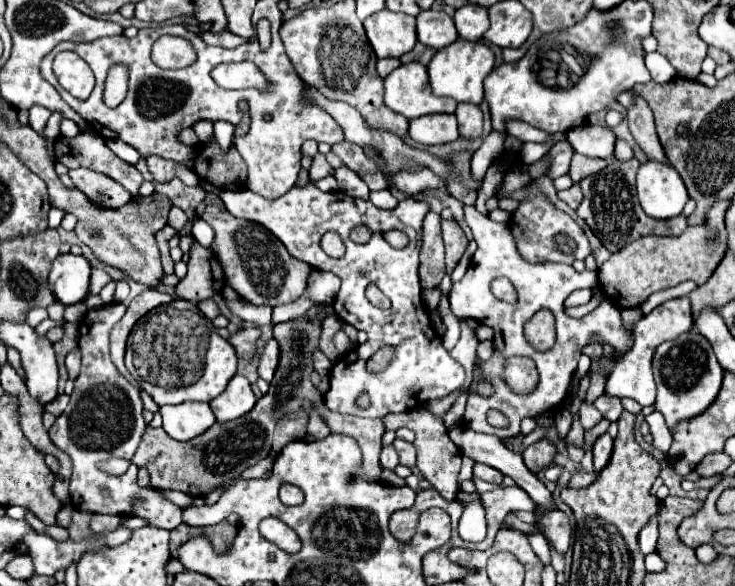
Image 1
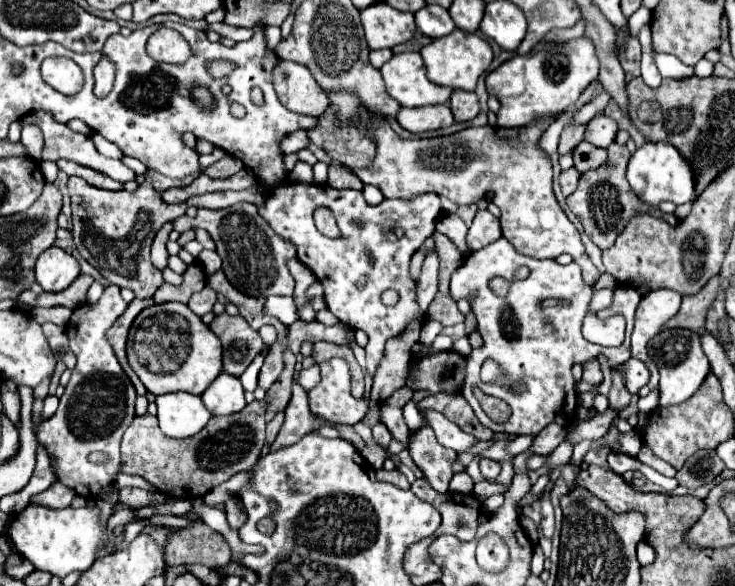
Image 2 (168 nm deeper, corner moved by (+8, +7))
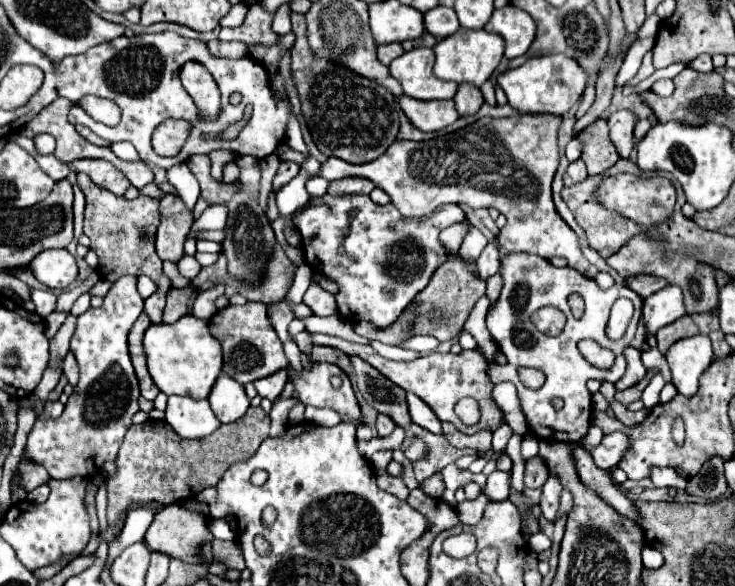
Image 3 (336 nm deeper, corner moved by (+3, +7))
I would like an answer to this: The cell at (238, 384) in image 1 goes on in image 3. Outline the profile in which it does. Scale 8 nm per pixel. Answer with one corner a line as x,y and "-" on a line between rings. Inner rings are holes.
224,373
214,383
208,401
210,401
214,415
222,423
232,423
232,421
240,419
250,407
250,399
248,399
244,387
238,381
232,381
232,377
228,377

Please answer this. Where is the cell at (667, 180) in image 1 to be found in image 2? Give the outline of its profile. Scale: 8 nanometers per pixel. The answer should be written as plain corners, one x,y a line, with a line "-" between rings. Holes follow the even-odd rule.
647,141
643,147
639,147
627,167
627,181
633,187
633,191
643,197
649,205
659,205
661,201
673,201
677,205
695,201
699,197
695,189
695,171
689,165
689,161
667,141

